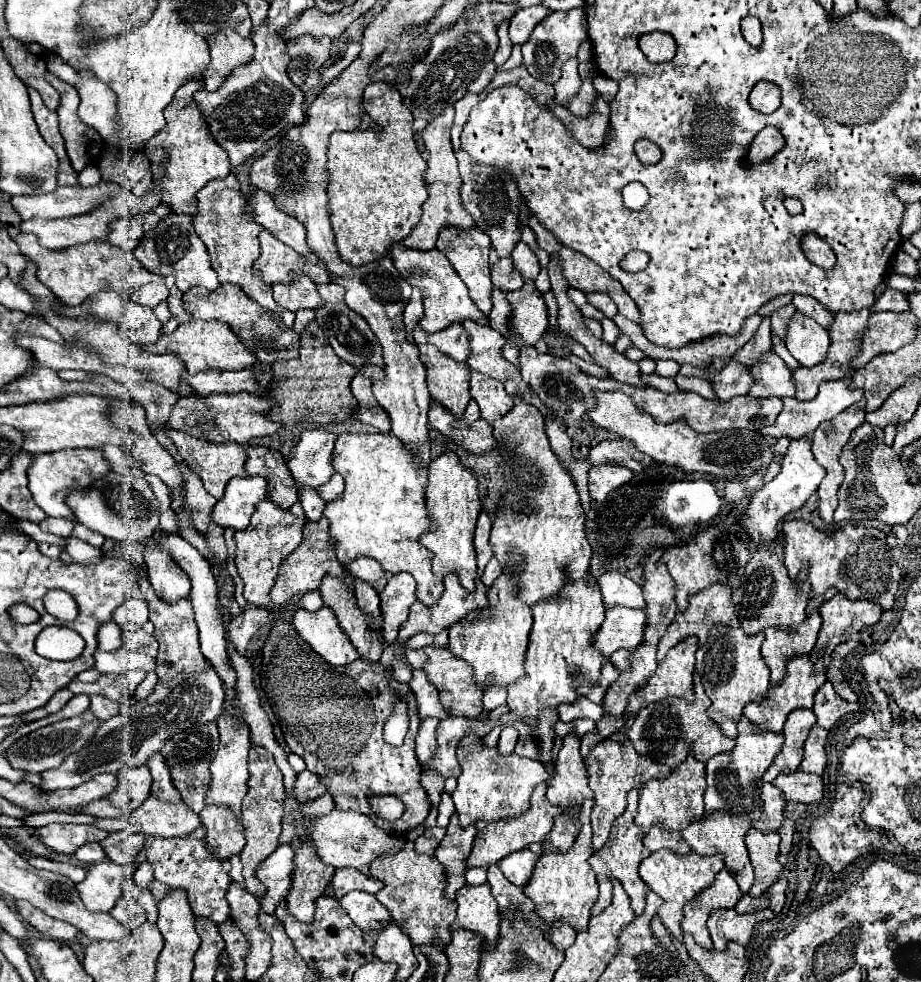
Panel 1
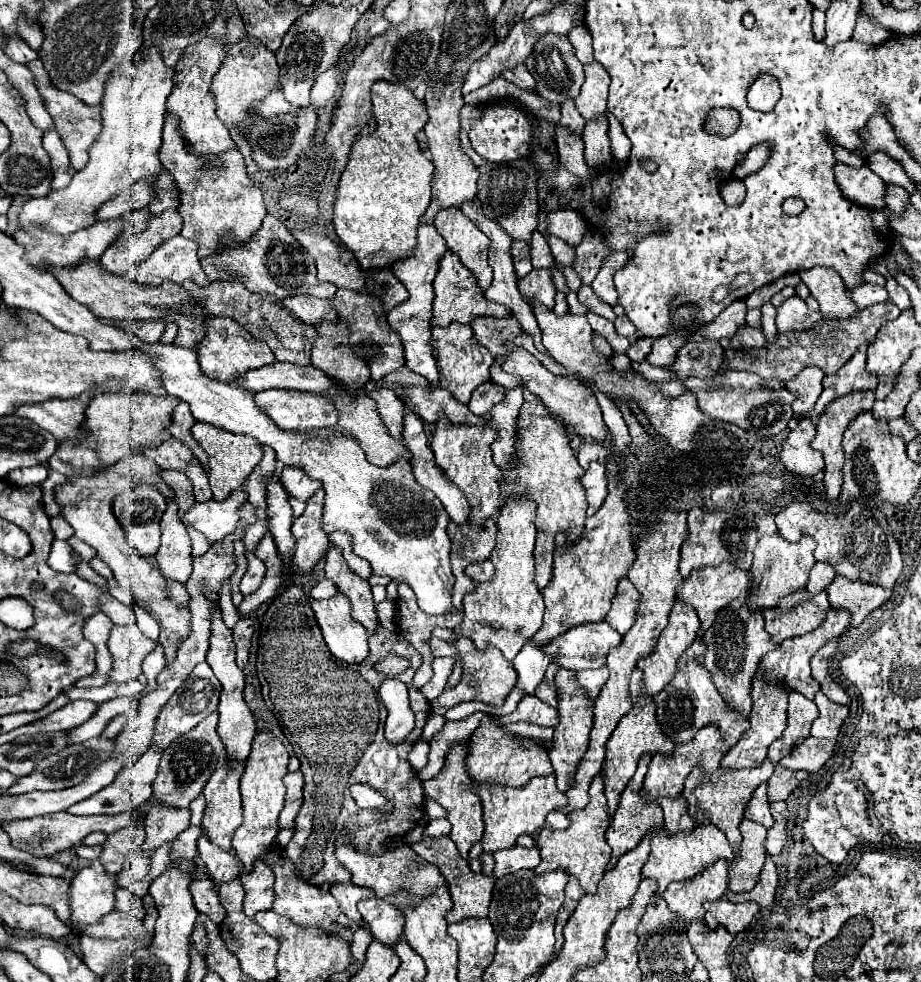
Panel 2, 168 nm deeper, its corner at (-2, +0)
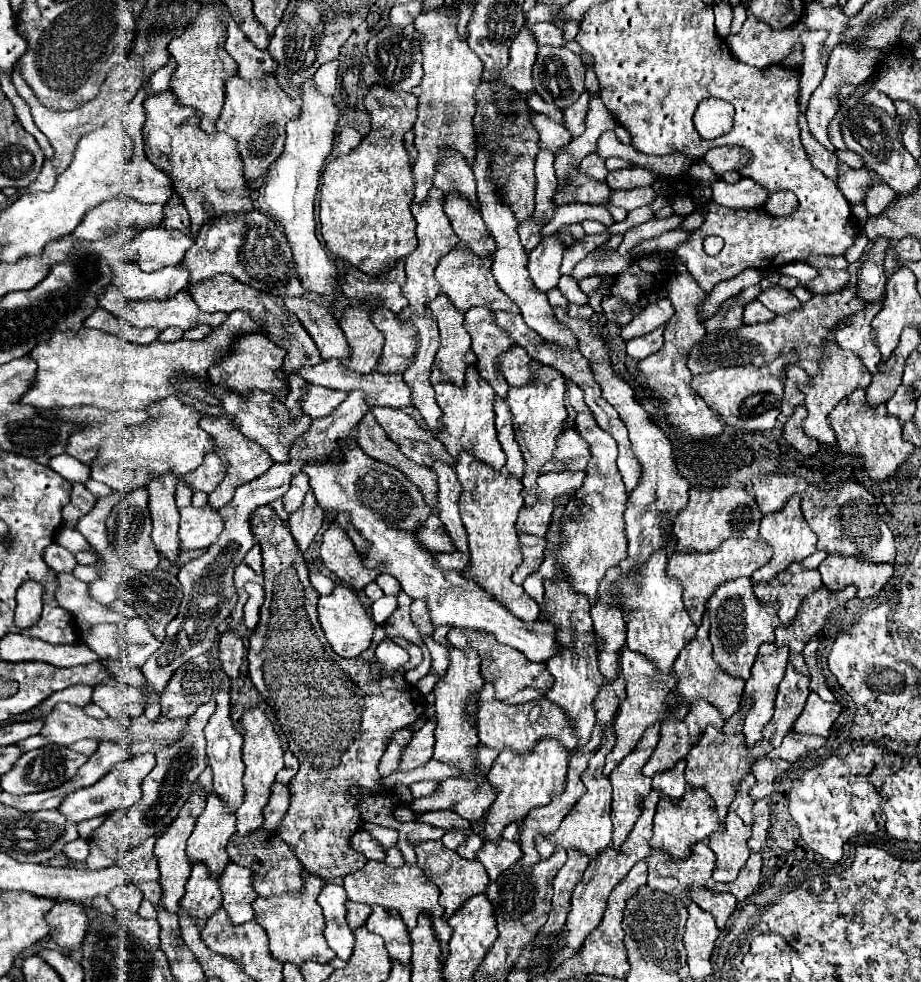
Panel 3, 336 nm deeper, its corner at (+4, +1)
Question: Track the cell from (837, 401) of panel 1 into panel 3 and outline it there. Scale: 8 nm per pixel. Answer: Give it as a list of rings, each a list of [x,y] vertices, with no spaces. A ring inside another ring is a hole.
[[[869,302],[869,310],[861,310],[861,314],[853,314],[845,328],[835,332],[835,338],[843,350],[851,350],[861,356],[863,364],[871,374],[877,372],[877,364],[881,362],[881,352],[873,346],[873,330],[871,320],[881,310],[881,302]]]

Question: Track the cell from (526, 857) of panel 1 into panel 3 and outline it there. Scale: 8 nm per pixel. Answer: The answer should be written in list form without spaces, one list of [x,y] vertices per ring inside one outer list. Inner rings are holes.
[[[501,838],[501,842],[483,842],[483,848],[477,852],[477,860],[485,866],[489,878],[495,880],[503,870],[515,864],[521,854],[519,842]]]

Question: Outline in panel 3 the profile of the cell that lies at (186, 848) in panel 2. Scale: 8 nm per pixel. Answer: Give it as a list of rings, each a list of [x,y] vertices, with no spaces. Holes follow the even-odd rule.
[[[193,782],[191,786],[191,796],[187,800],[187,804],[179,810],[179,816],[173,820],[173,824],[165,830],[165,834],[155,842],[155,856],[159,858],[159,870],[161,870],[161,888],[163,888],[163,908],[167,912],[179,912],[179,900],[181,896],[185,894],[185,884],[187,884],[187,878],[189,878],[189,872],[191,872],[191,864],[187,860],[187,852],[185,852],[185,844],[187,844],[187,838],[191,836],[193,828],[195,828],[195,820],[197,816],[205,810],[205,804],[207,804],[207,792],[197,784]]]

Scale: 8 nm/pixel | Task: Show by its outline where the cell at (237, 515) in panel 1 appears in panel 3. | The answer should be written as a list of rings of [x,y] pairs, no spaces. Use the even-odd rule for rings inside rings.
[[[211,506],[179,508],[179,516],[181,516],[179,522],[181,552],[211,546],[223,530],[223,520],[219,512],[213,510]]]

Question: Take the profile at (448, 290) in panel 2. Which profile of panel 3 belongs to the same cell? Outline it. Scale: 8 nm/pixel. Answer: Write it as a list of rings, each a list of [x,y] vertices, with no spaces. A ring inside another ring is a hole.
[[[455,248],[447,256],[441,258],[441,262],[435,268],[435,278],[441,284],[441,292],[447,294],[461,312],[467,312],[473,306],[485,306],[493,312],[499,312],[499,310],[519,312],[519,306],[513,300],[509,300],[509,296],[505,296],[501,292],[501,288],[497,286],[493,274],[491,274],[491,264],[493,264],[493,254],[487,254],[485,258],[481,258],[481,256],[473,254],[471,250]]]

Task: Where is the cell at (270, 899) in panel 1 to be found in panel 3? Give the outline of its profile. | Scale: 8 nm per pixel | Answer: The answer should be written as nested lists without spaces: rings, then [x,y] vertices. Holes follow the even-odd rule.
[[[229,862],[217,882],[223,892],[223,908],[227,910],[229,922],[237,926],[253,920],[251,904],[257,898],[257,892],[251,886],[253,882],[251,870],[235,862]]]

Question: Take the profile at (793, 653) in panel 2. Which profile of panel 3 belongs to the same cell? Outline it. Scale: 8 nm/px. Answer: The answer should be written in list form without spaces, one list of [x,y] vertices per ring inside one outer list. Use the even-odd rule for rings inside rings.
[[[821,586],[813,590],[809,598],[805,598],[805,602],[801,604],[801,610],[797,612],[797,618],[793,618],[793,624],[777,626],[775,644],[789,648],[789,662],[801,674],[809,676],[801,654],[805,642],[809,642],[811,636],[815,636],[823,628],[833,608],[843,606],[853,596],[857,596],[857,586],[847,586],[845,590],[837,590],[837,592],[829,592],[827,586]]]

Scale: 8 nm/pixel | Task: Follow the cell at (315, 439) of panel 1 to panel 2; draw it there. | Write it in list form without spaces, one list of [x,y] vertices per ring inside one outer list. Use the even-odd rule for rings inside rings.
[[[285,467],[281,471],[281,483],[293,497],[301,501],[307,501],[321,487],[321,481],[311,479],[303,469],[297,467]]]

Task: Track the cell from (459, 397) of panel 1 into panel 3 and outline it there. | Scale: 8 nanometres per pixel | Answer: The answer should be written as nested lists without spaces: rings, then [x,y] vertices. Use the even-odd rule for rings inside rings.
[[[439,294],[429,308],[437,316],[441,332],[441,348],[433,362],[431,384],[453,382],[461,386],[467,366],[477,362],[471,352],[471,338],[463,328],[463,314],[449,302],[449,298],[445,298],[445,294]]]

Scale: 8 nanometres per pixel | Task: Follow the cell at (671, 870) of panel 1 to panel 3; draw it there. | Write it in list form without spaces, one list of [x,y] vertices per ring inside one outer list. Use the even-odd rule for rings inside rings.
[[[689,788],[685,792],[685,798],[681,798],[681,802],[673,802],[671,798],[661,796],[661,800],[657,804],[655,824],[653,824],[651,846],[663,850],[669,856],[687,858],[691,854],[691,846],[695,842],[707,840],[709,834],[713,834],[717,830],[723,830],[723,822],[717,818],[713,798],[709,798],[709,794],[705,794],[705,790],[701,790],[701,788],[695,788],[695,790]]]

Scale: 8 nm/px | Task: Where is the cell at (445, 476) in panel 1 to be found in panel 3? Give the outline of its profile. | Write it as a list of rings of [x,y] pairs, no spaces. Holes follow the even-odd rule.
[[[469,366],[465,374],[465,384],[463,386],[453,386],[451,382],[441,382],[435,384],[435,394],[437,394],[437,404],[443,410],[441,424],[443,430],[435,434],[447,448],[447,452],[459,460],[459,454],[465,450],[479,458],[481,462],[489,464],[495,470],[501,470],[505,466],[505,452],[501,450],[501,444],[497,440],[497,430],[495,430],[495,414],[493,414],[493,402],[495,394],[493,388],[487,382],[481,382],[481,376],[473,366]]]

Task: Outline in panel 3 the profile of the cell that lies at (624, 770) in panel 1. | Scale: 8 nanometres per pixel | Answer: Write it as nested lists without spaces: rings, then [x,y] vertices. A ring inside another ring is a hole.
[[[627,648],[621,654],[621,674],[627,682],[627,696],[625,696],[625,702],[621,704],[621,710],[617,712],[617,718],[615,718],[617,744],[611,750],[611,754],[607,754],[605,774],[611,774],[611,770],[635,748],[635,744],[641,740],[643,732],[649,726],[653,726],[657,720],[663,720],[665,694],[669,694],[669,690],[673,690],[673,682],[677,682],[677,678],[673,678],[673,670],[669,670],[669,674],[661,674],[657,670],[657,666],[653,666],[653,662],[649,662],[649,658],[643,658],[643,654],[637,654]]]

